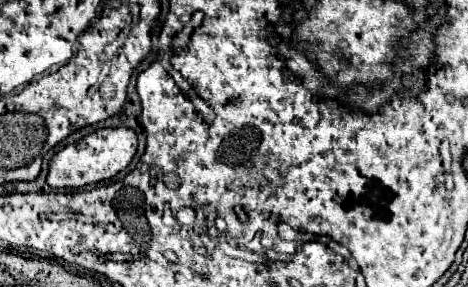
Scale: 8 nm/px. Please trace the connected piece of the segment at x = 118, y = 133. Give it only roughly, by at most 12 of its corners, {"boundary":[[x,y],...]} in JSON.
{"boundary":[[96,130],[54,154],[46,182],[84,188],[130,164],[138,136]]}

